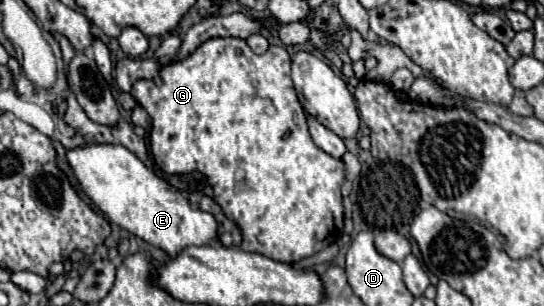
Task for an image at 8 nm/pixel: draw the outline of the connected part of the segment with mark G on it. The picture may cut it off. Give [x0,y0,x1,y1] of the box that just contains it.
[131,37,345,263]

